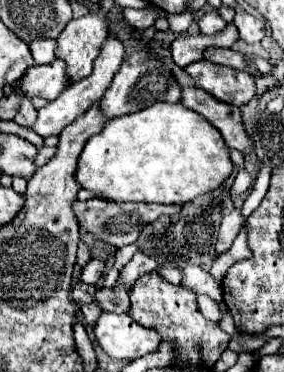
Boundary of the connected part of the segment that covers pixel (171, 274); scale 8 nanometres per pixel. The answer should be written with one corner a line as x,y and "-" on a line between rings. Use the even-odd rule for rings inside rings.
157,267
159,275
163,275
169,283
175,283
175,285
181,285
183,283
183,273
179,269
169,269
169,267

